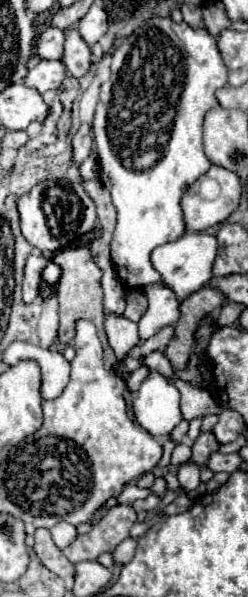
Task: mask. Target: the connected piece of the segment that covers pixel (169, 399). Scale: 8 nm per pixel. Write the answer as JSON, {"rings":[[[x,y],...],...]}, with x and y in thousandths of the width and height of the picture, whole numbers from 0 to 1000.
{"rings":[[[609,623],[536,673],[552,707],[617,730],[681,730],[738,704],[722,687],[722,653],[665,630]]]}

